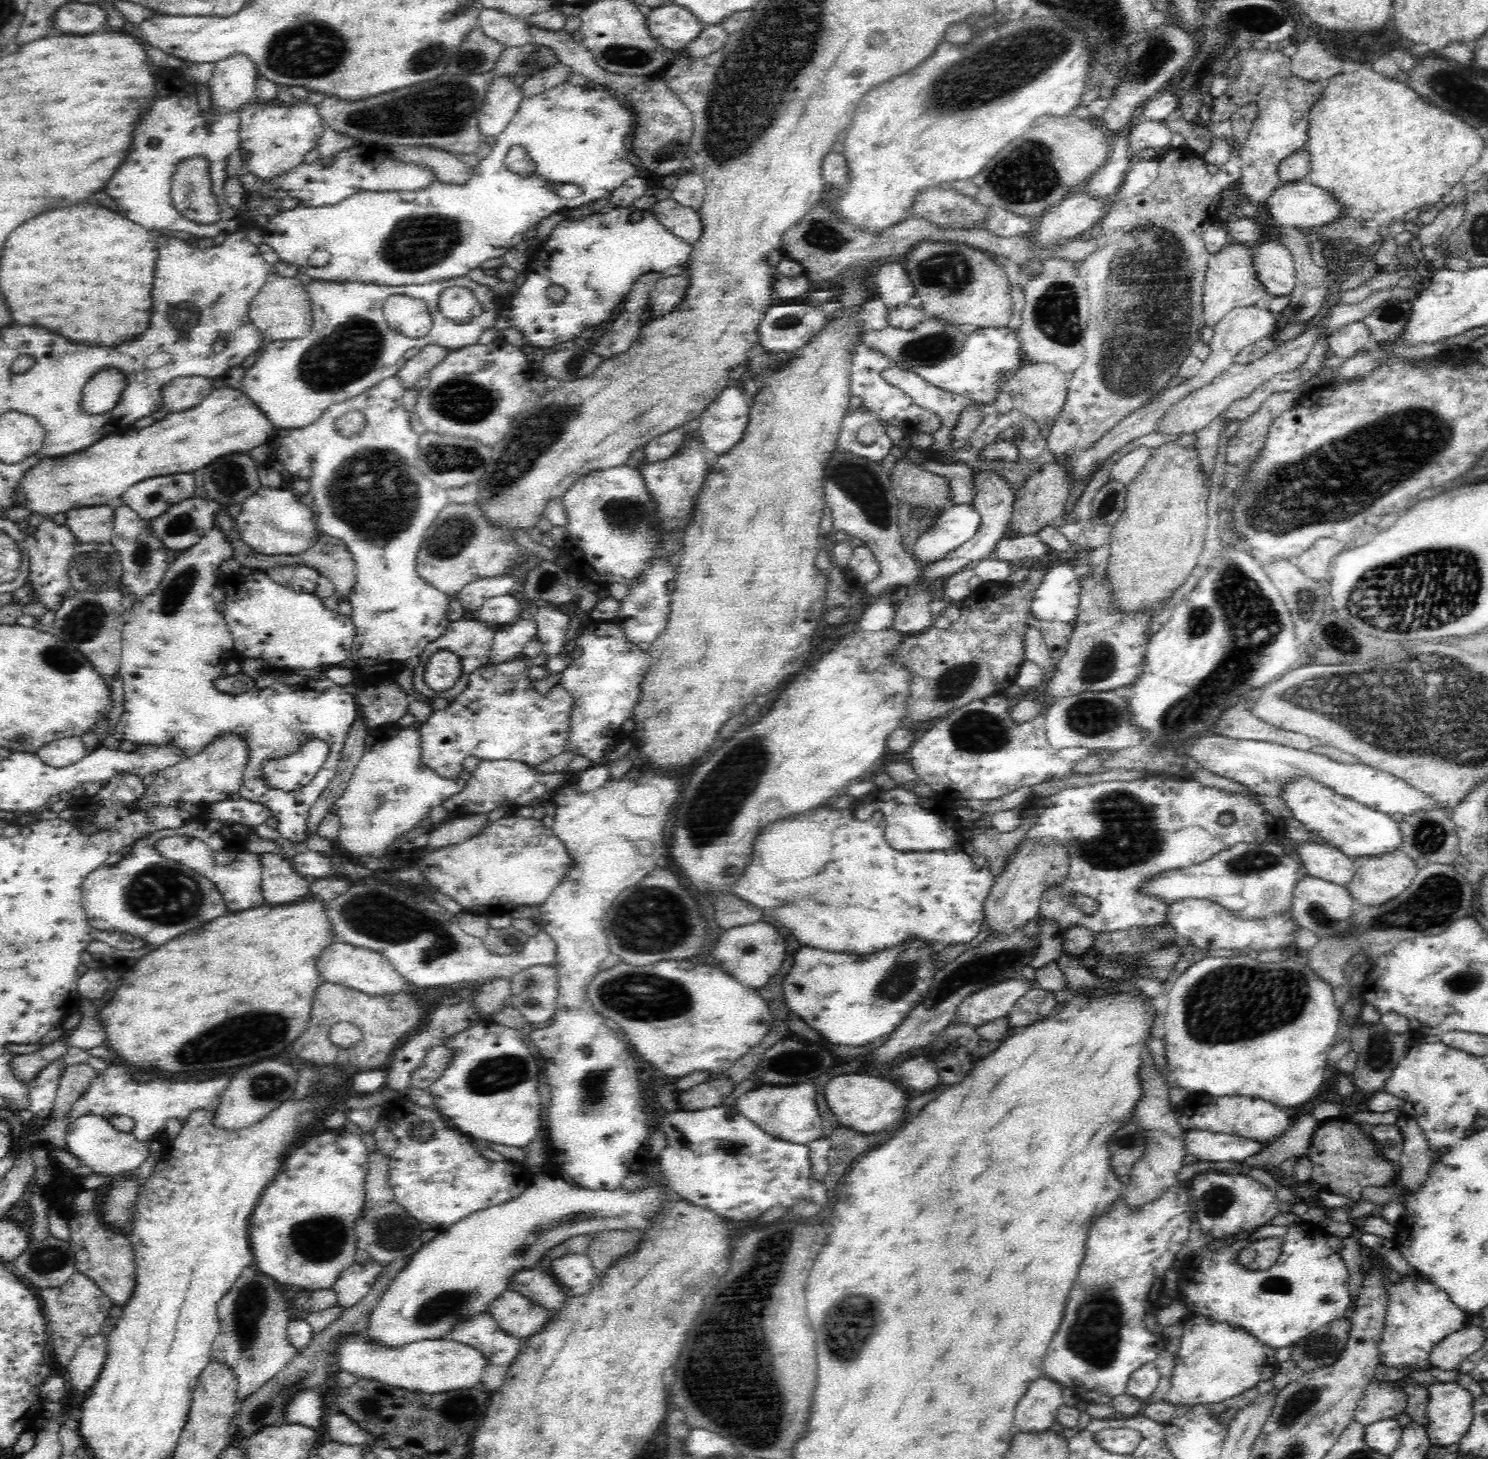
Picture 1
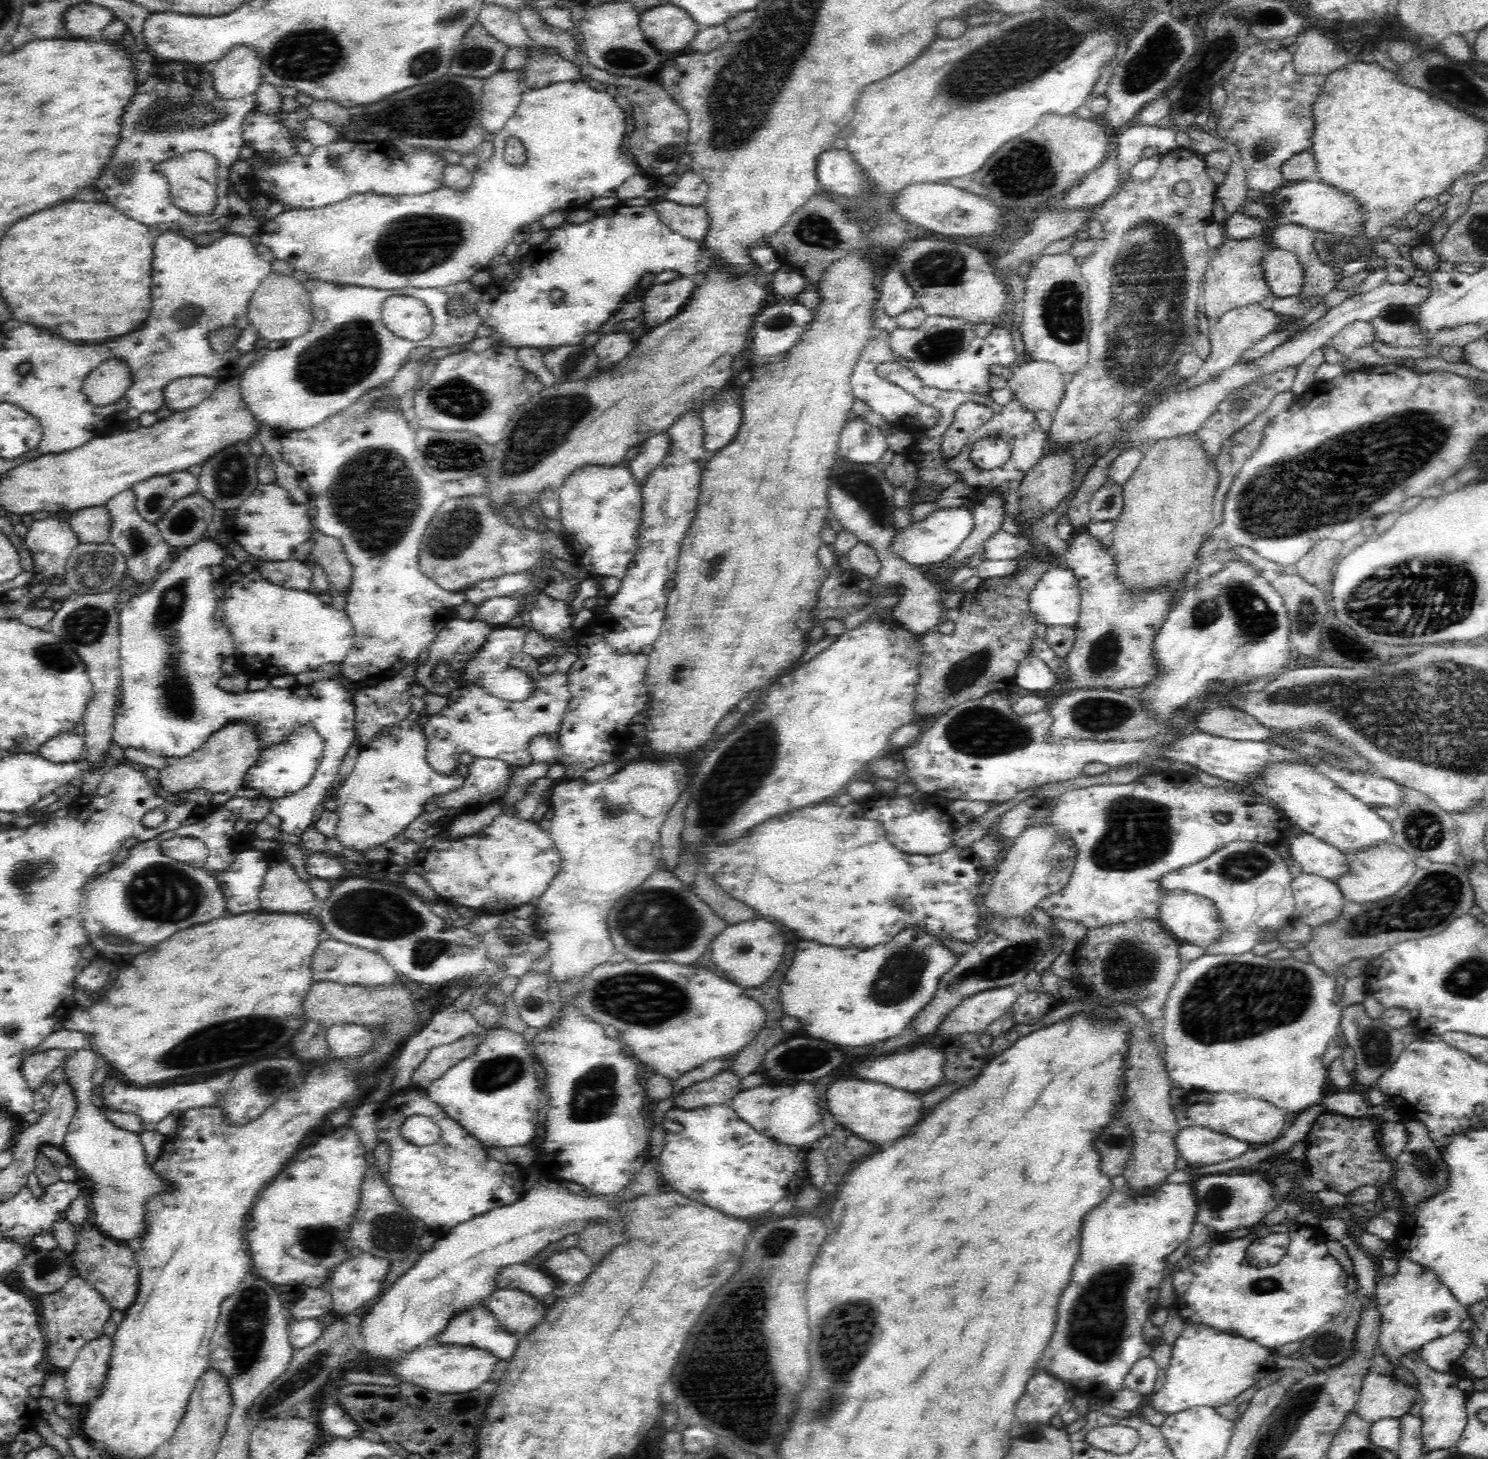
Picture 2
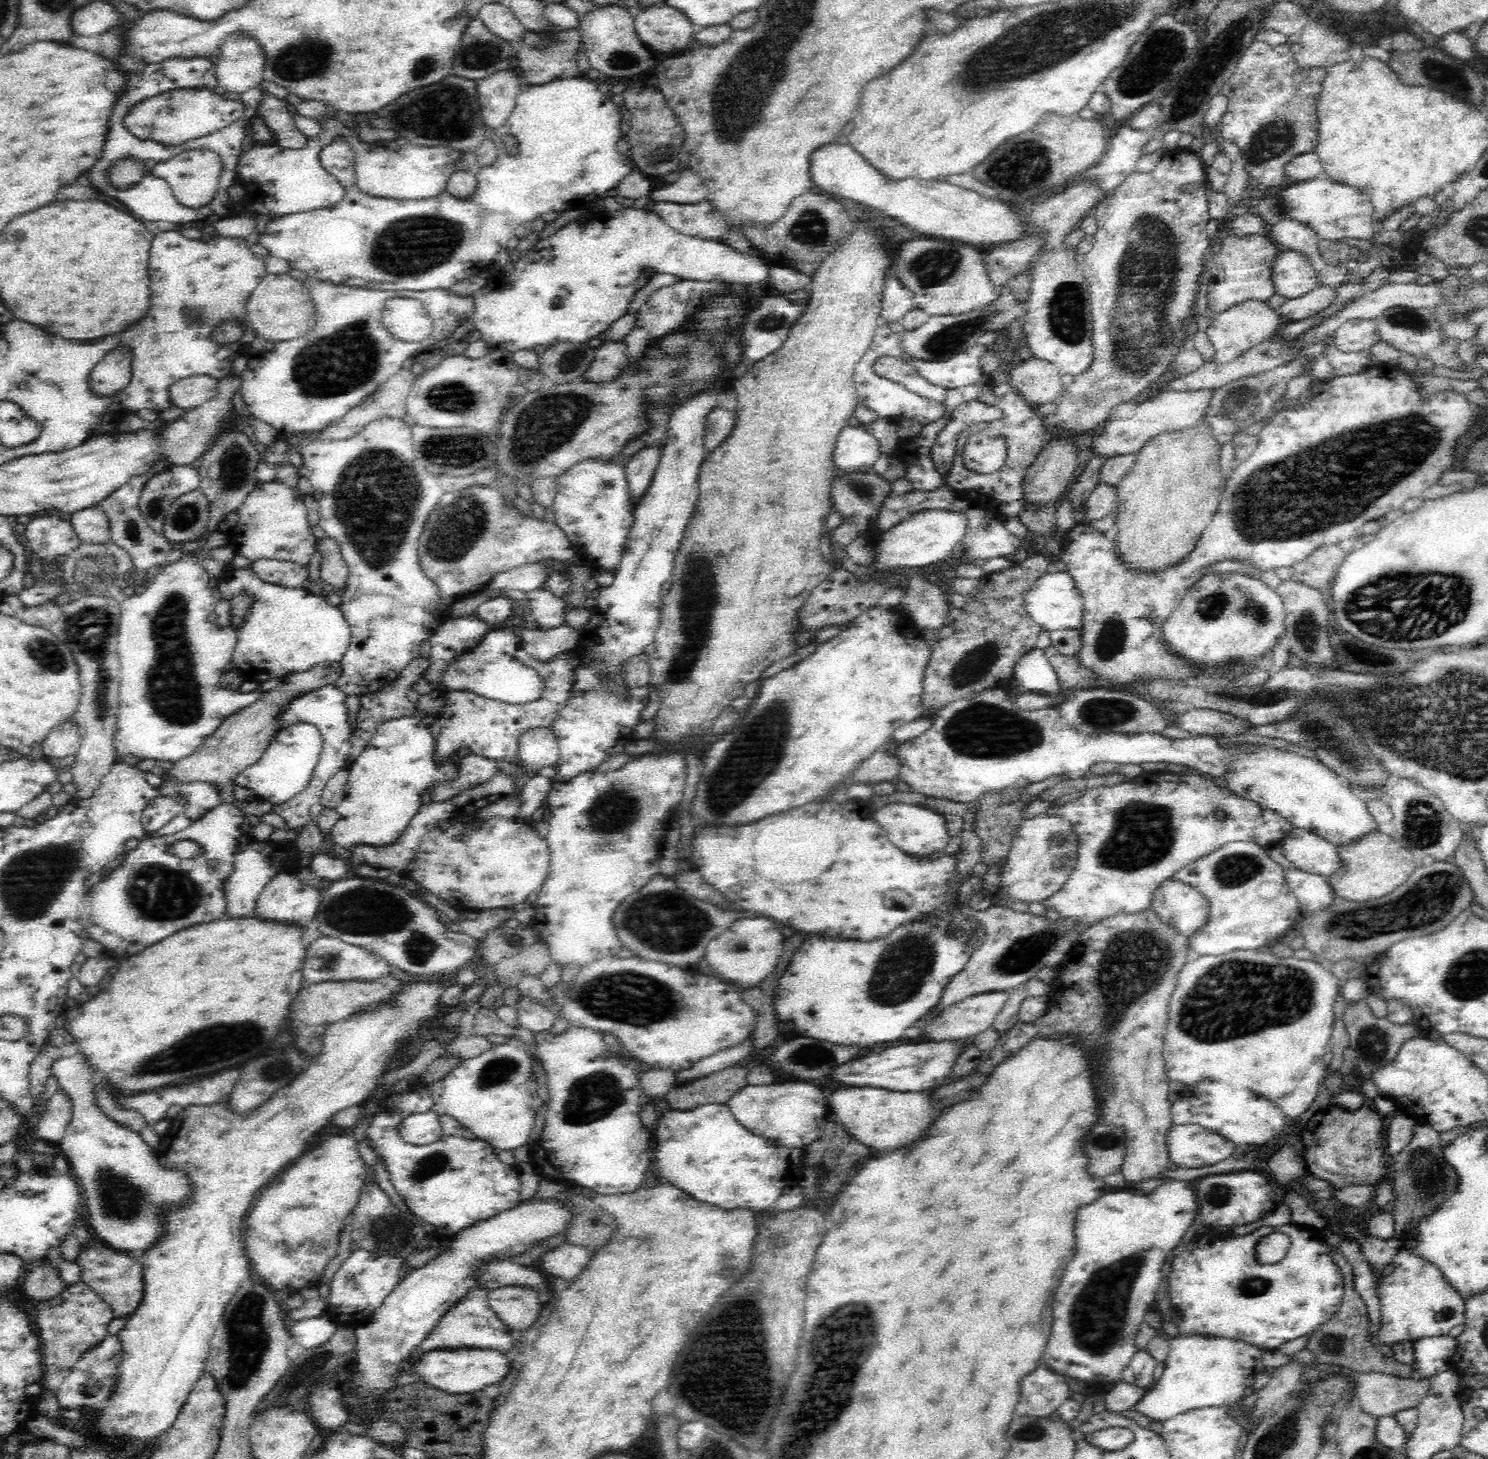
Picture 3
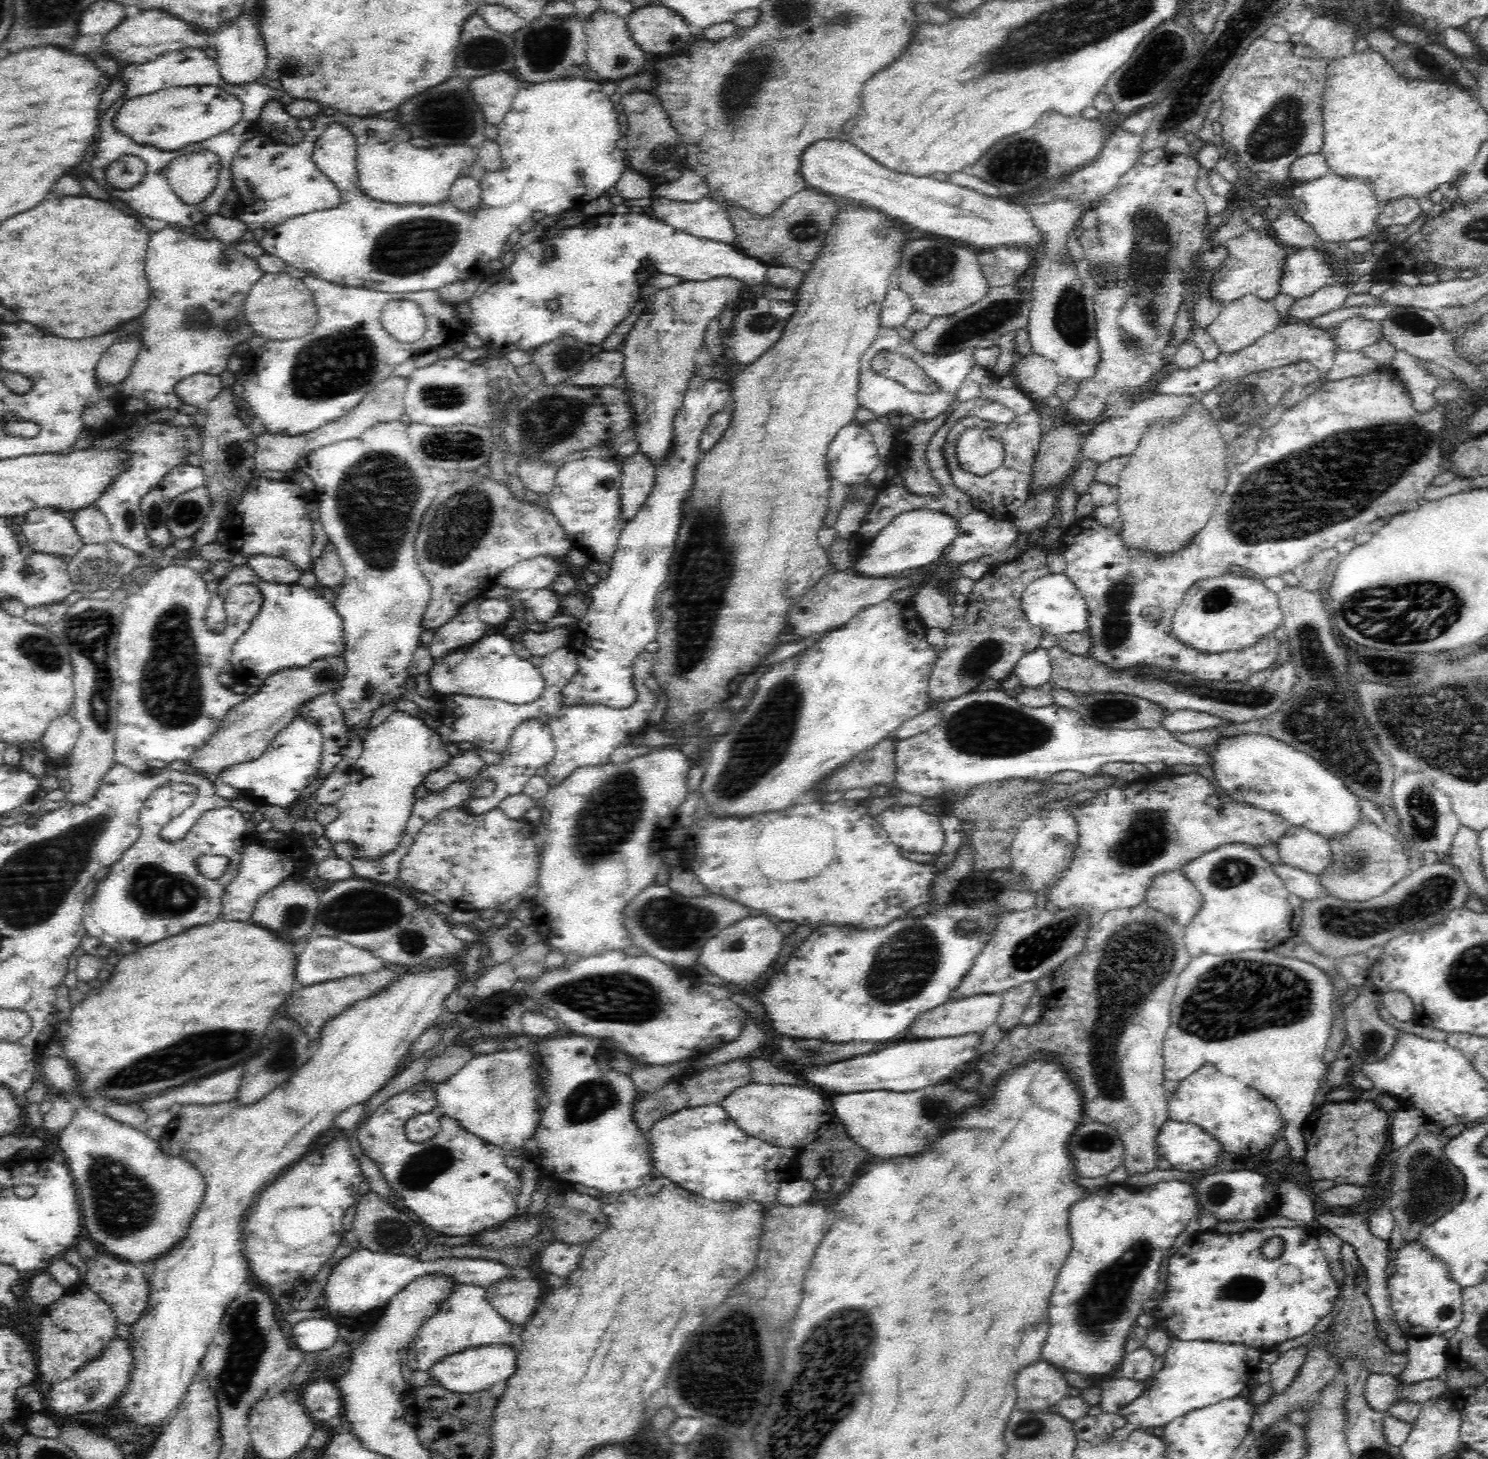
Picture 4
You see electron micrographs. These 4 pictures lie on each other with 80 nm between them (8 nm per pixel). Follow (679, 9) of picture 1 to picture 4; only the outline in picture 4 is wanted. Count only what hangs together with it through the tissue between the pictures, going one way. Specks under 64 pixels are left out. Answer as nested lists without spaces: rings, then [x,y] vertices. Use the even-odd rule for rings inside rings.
[[[662,4],[637,8],[626,19],[627,32],[644,53],[679,53],[694,38],[682,17]]]

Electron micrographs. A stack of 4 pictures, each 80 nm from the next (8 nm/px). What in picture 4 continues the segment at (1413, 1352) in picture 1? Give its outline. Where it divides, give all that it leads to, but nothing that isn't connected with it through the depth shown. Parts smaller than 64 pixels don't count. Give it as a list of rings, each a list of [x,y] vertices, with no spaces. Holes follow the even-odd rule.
[[[1408,1243],[1398,1250],[1396,1274],[1390,1279],[1388,1291],[1398,1325],[1406,1331],[1407,1337],[1442,1335],[1458,1328],[1463,1319],[1462,1289],[1462,1285],[1454,1279],[1446,1259],[1436,1257],[1422,1243]]]

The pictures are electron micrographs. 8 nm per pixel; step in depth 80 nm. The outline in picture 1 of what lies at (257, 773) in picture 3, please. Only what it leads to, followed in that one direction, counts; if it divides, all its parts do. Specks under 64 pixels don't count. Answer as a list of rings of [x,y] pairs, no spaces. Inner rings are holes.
[[[307,735],[290,754],[266,759],[261,764],[261,779],[272,790],[298,790],[316,776],[328,753],[326,741]]]

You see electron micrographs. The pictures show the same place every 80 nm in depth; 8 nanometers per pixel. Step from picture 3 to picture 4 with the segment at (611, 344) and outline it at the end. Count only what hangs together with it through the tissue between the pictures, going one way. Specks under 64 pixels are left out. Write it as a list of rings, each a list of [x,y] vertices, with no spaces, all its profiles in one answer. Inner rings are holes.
[[[619,348],[602,350],[600,353],[593,354],[591,359],[564,383],[578,388],[617,384],[622,380],[624,359],[625,356]]]

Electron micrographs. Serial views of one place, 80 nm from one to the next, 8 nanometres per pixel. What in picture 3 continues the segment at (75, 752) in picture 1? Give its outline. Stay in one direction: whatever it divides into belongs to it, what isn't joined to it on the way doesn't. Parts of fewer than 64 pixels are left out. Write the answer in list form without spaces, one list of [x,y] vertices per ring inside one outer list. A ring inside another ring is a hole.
[[[68,719],[46,735],[41,744],[42,752],[51,761],[65,763],[75,755],[80,739],[80,729]]]

